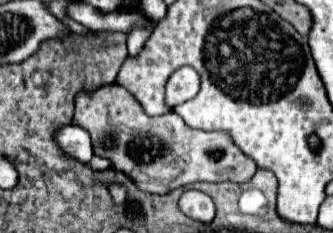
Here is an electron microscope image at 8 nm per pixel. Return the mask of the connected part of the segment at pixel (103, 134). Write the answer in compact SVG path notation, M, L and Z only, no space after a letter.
M104 84L96 90L90 92L82 90L80 94L76 94L74 124L84 126L92 134L94 154L110 158L114 170L122 170L124 174L128 174L134 180L134 184L146 192L166 194L174 188L194 182L248 182L248 178L252 178L256 172L256 164L252 162L252 158L244 156L232 142L232 138L228 138L228 134L224 134L222 130L220 132L194 130L176 112L158 118L148 118L140 104L134 102L134 98L128 94L128 90L116 84Z

